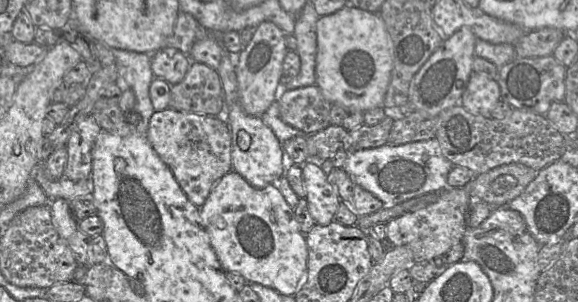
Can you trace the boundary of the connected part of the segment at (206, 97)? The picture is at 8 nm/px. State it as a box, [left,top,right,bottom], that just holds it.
[169,62,224,115]

